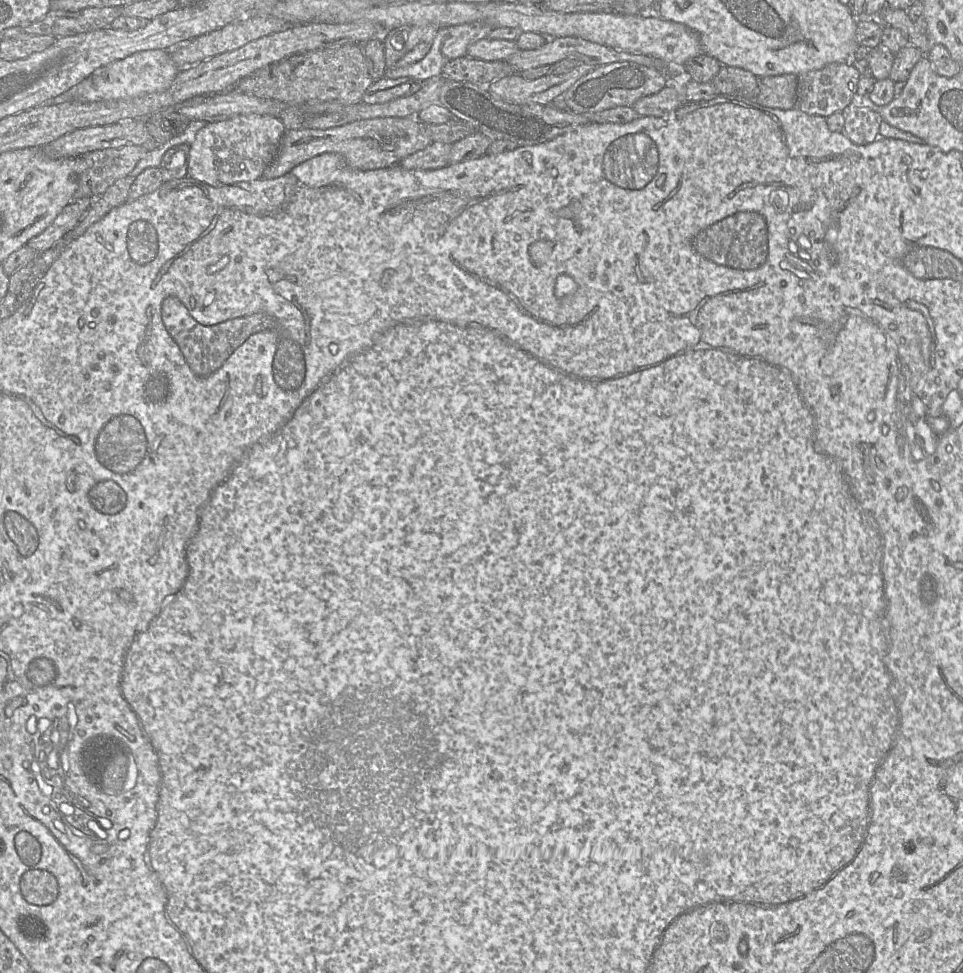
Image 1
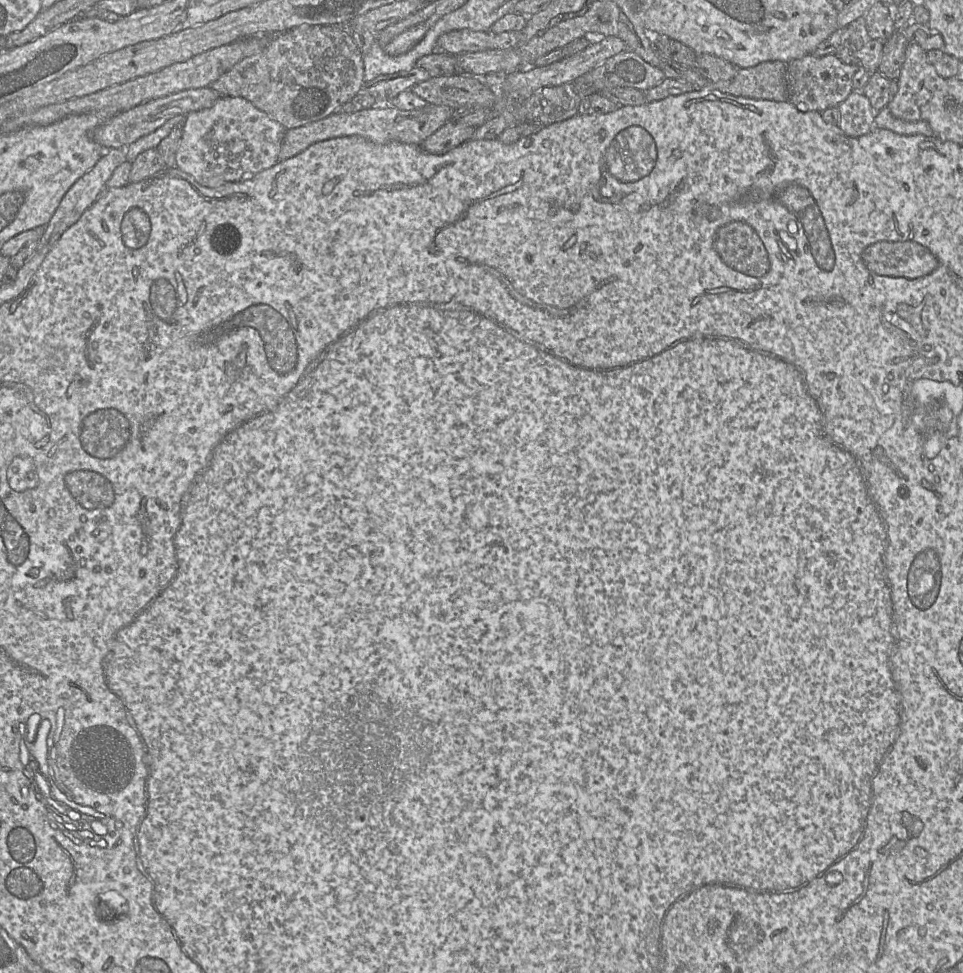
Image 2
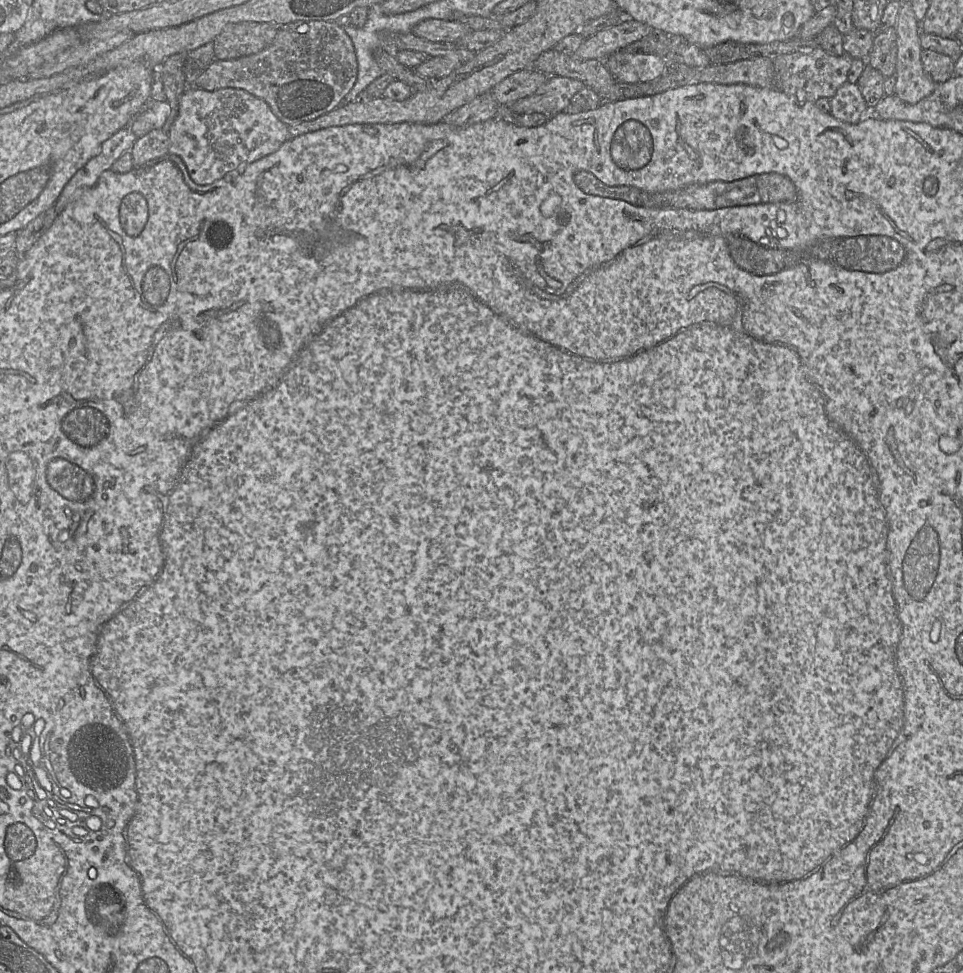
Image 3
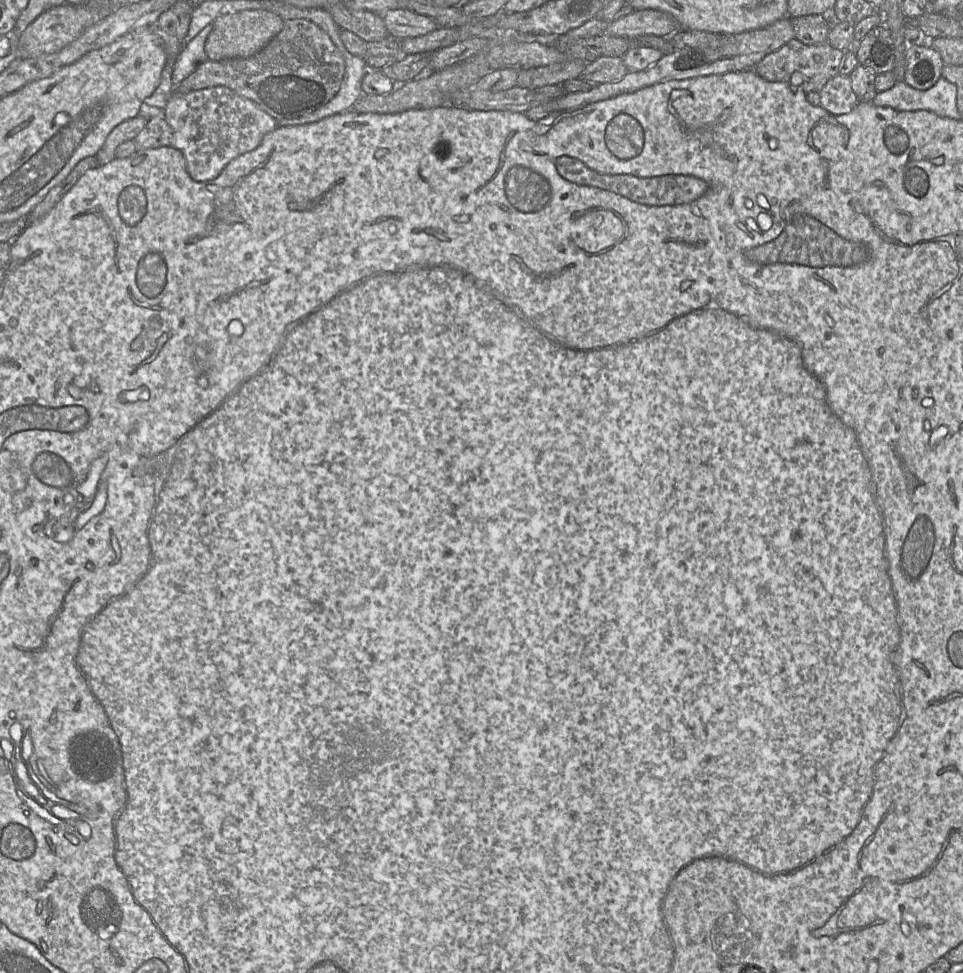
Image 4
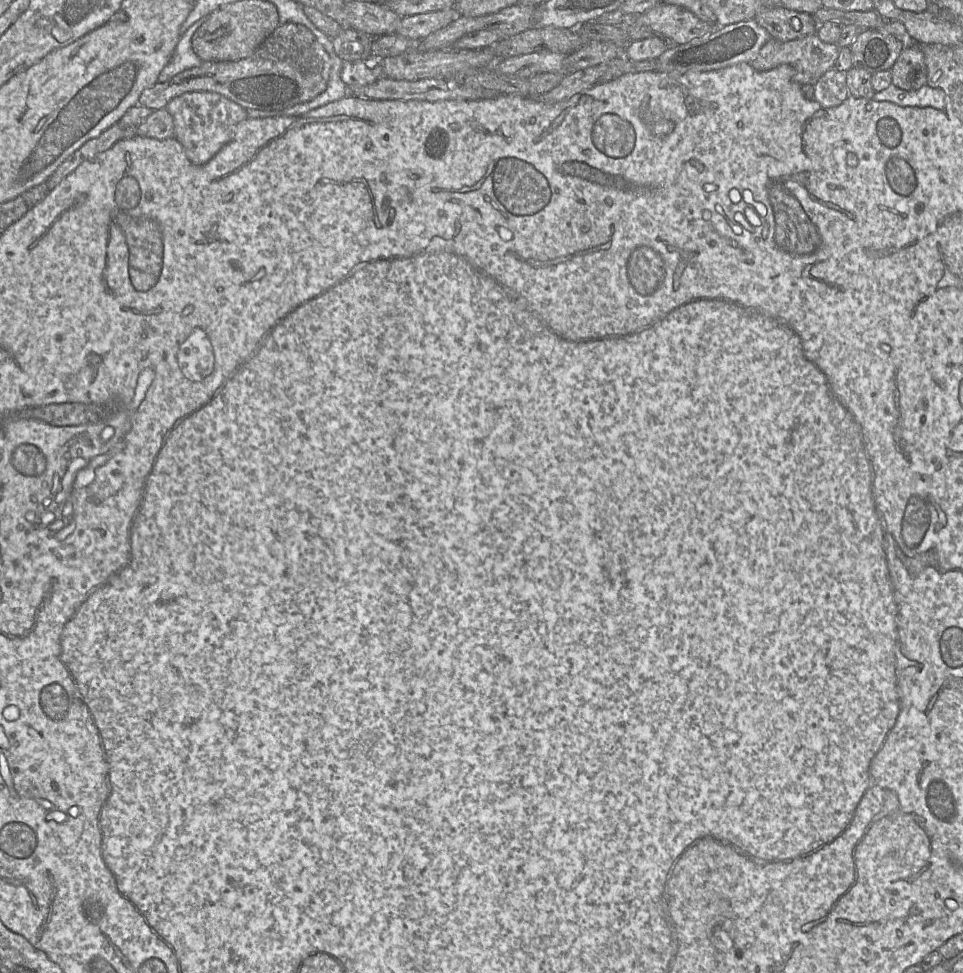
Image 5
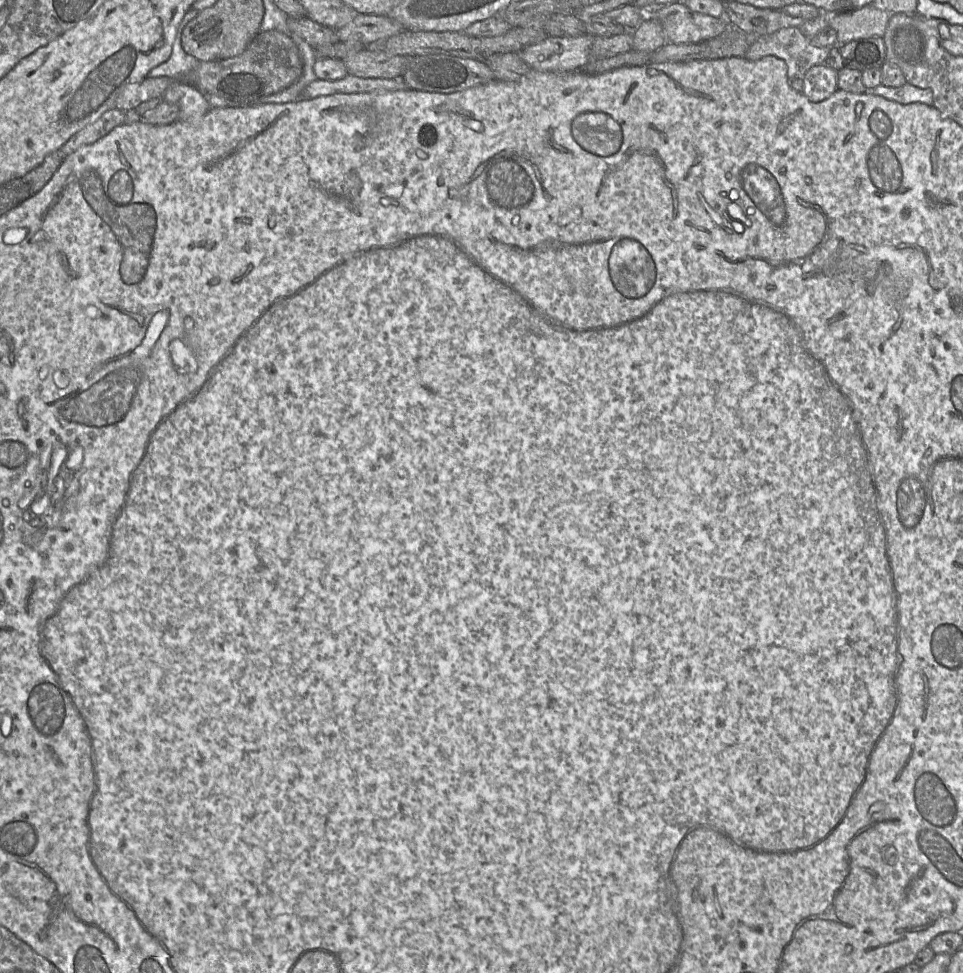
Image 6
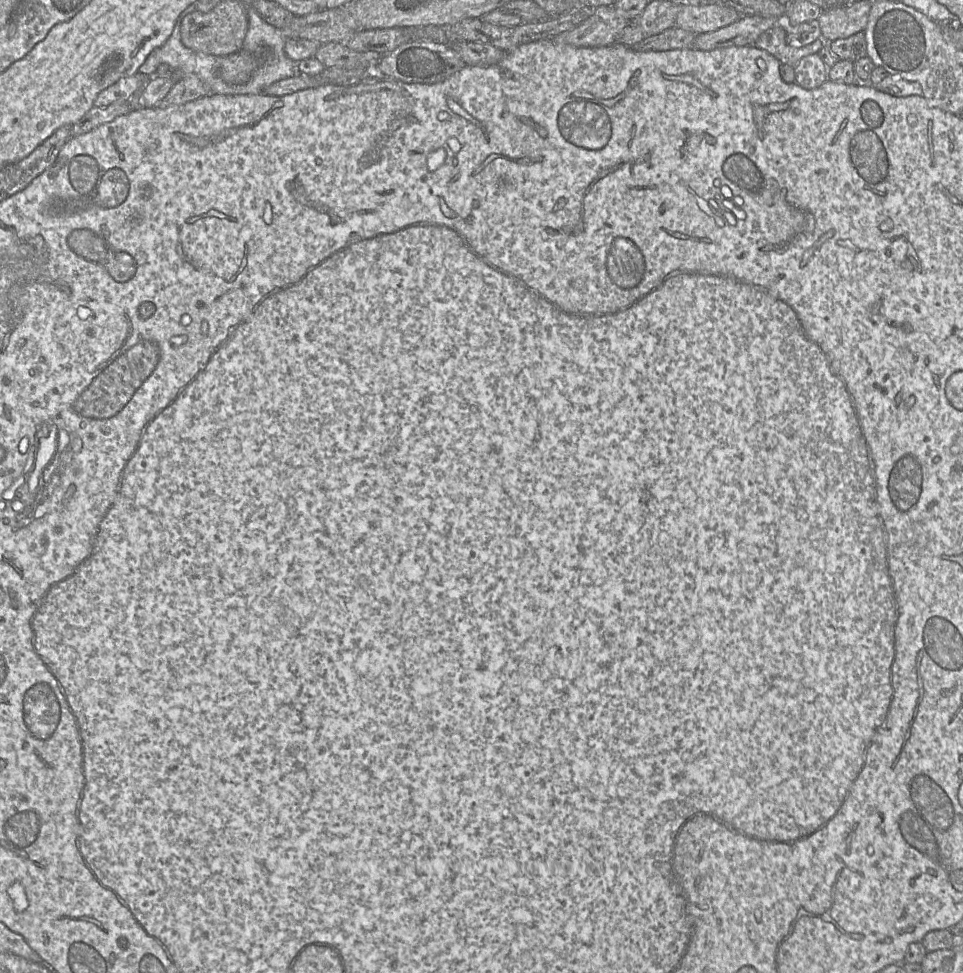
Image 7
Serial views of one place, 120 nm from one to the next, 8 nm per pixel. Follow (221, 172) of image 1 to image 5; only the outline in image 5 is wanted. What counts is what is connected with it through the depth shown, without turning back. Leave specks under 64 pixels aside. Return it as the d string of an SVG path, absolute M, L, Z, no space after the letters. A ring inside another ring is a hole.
M194 91L173 98L165 107L173 118L174 138L184 147L189 161L202 165L212 159L234 136L236 126L249 118L247 110L228 98L209 91Z

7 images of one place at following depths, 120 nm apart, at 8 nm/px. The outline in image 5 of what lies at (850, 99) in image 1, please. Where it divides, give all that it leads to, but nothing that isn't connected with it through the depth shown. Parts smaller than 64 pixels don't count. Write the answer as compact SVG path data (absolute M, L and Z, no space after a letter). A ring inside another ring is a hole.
M816 34L785 42L771 38L750 65L757 71L768 71L782 64L790 65L795 70L794 81L801 87L804 84L814 85L824 73L833 69L839 53L840 48L836 44L825 43Z

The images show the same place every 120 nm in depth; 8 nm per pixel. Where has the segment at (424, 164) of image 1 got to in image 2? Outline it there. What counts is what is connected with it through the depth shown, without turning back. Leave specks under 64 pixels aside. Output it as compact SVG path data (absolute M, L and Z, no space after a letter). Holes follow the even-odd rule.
M451 120L428 137L420 147L429 154L443 155L470 140L476 129Z

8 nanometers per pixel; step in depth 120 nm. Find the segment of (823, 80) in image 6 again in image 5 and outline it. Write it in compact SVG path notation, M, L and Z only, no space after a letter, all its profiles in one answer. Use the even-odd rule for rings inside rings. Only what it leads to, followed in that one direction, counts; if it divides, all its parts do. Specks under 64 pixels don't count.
M828 70L814 84L814 99L822 107L832 108L842 104L850 96L846 84L846 72Z

